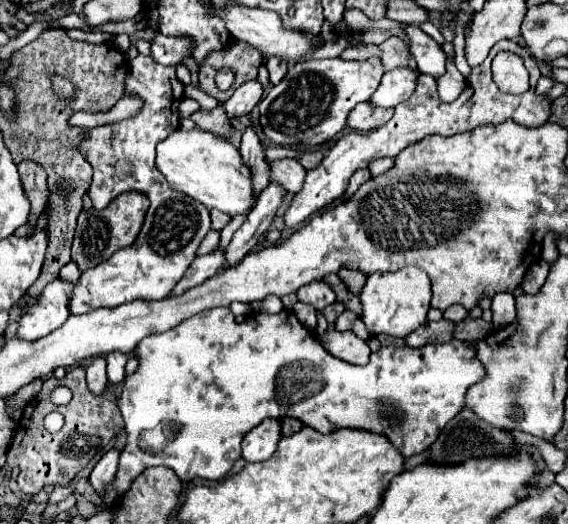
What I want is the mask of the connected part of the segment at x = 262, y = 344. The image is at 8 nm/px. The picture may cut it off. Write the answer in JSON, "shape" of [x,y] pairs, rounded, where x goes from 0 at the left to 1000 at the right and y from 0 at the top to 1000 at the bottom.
{"shape":[[[371,588],[368,595],[350,595],[347,603],[336,603],[333,611],[319,615],[312,626],[301,626],[298,634],[259,641],[255,649],[245,653],[245,660],[236,670],[241,672],[241,683],[245,683],[245,706],[238,714],[227,714],[224,718],[220,737],[217,737],[217,748],[210,756],[210,779],[213,779],[213,790],[217,790],[217,802],[220,802],[224,847],[220,847],[220,855],[213,863],[202,916],[181,935],[181,943],[174,943],[174,954],[185,966],[206,962],[217,950],[217,943],[231,931],[231,920],[255,893],[266,893],[266,889],[294,889],[294,893],[308,897],[308,905],[322,920],[333,920],[333,916],[340,916],[347,908],[350,912],[361,912],[361,916],[386,916],[386,912],[393,912],[407,897],[410,882],[424,874],[424,840],[428,840],[431,824],[438,824],[442,817],[449,817],[452,809],[460,809],[474,794],[526,798],[537,813],[558,817],[562,824],[583,824],[583,821],[593,821],[593,817],[629,817],[629,821],[671,828],[671,832],[678,832],[706,863],[710,874],[724,874],[731,866],[748,863],[769,840],[776,817],[783,817],[783,809],[815,782],[822,744],[833,733],[840,733],[843,725],[854,721],[854,702],[850,702],[847,687],[836,676],[836,660],[829,653],[812,653],[812,649],[794,649],[794,653],[780,653],[780,656],[748,656],[745,664],[702,664],[702,660],[695,664],[695,660],[678,660],[667,672],[653,676],[653,687],[643,698],[611,695],[604,687],[593,687],[579,672],[572,672],[572,664],[562,656],[562,649],[555,645],[555,637],[544,634],[544,630],[537,630],[530,622],[530,615],[519,607],[516,592],[495,592],[491,599],[456,595],[452,603],[440,601],[424,618],[417,618],[403,588]]]}

